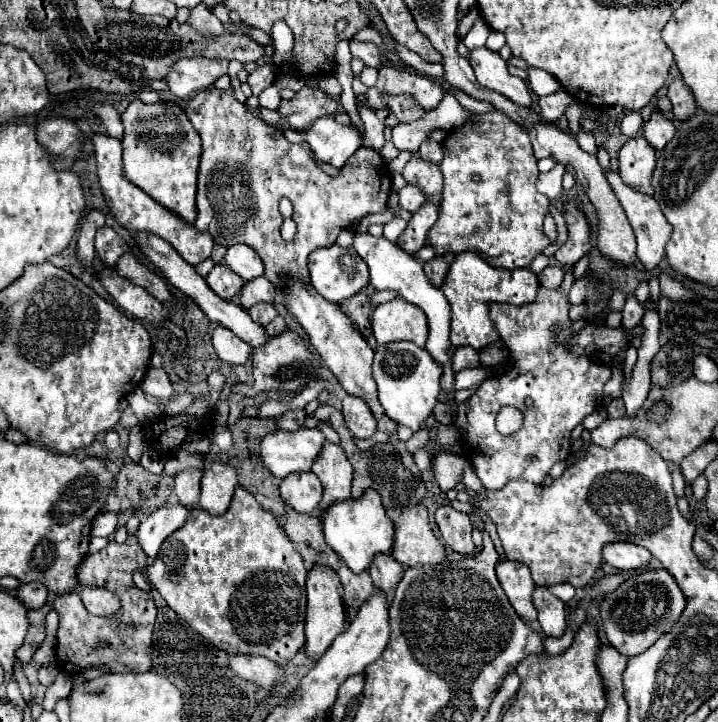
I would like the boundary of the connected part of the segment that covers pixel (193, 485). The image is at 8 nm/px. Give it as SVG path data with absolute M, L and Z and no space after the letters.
M188 468L188 470L180 472L180 474L176 474L174 492L176 492L180 504L186 504L188 508L198 504L202 472L204 472L204 468Z

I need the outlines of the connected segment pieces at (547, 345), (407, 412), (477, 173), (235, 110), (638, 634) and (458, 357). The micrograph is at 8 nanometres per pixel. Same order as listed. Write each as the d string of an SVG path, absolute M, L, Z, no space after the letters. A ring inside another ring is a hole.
M538 288L536 300L520 306L512 304L490 304L490 318L496 326L496 332L504 346L508 348L508 356L512 358L512 366L506 368L504 374L486 378L476 392L470 396L470 410L468 410L468 432L464 436L464 448L466 454L472 458L472 466L478 474L484 490L498 490L504 488L510 480L528 480L534 484L542 484L548 476L548 470L558 462L566 460L570 456L570 432L594 410L598 410L604 404L604 384L610 380L612 370L604 364L592 362L588 356L576 354L570 350L572 336L564 342L558 342L558 336L572 328L572 320L568 318L570 302L568 294L560 288L548 290ZM526 398L532 398L534 404L526 406ZM502 406L516 406L524 412L524 424L518 430L518 434L502 436L498 434L494 420ZM528 456L536 456L534 462L528 462Z
M392 342L390 346L376 348L372 374L378 384L378 398L384 406L384 412L396 424L408 426L414 432L420 430L420 422L430 416L438 402L442 376L440 364L436 364L424 348L414 346L414 342Z
M502 112L482 114L478 124L464 124L448 132L442 142L444 160L440 170L444 174L444 198L440 202L440 214L436 224L430 228L428 246L436 250L436 256L446 252L478 252L486 256L492 266L502 268L526 268L532 258L540 254L550 240L544 234L544 214L550 210L550 200L536 190L538 166L532 154L530 130L526 126L514 124Z
M216 88L198 92L188 102L186 116L202 138L202 158L200 158L198 198L196 198L198 222L194 222L194 226L206 228L206 232L212 234L214 242L220 242L224 246L232 246L236 242L244 242L252 246L266 266L266 278L274 282L274 286L280 284L278 276L282 274L296 276L306 282L308 256L312 250L334 244L342 230L354 226L358 220L362 220L368 214L378 214L386 210L388 194L392 188L390 168L386 166L382 156L372 148L360 148L354 156L346 160L338 176L330 176L314 164L314 160L310 158L308 144L290 144L278 126L270 126L260 118L256 118L252 112L248 112L246 104L234 98L232 92L224 92ZM280 198L288 198L294 206L292 220L296 222L298 232L292 242L286 242L280 236L280 224L284 220L278 210Z
M652 570L634 580L626 580L602 602L602 622L610 644L624 656L636 656L650 648L662 634L670 632L674 622L686 608L686 596L676 584L674 576L664 570Z
M458 346L454 356L452 356L452 366L456 372L464 370L464 368L474 368L474 366L480 366L478 362L478 352L470 346Z

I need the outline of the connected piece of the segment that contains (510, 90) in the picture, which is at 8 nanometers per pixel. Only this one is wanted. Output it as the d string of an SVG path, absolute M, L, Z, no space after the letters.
M474 48L470 52L470 64L476 72L476 80L482 88L494 90L506 98L510 98L514 104L530 108L534 106L534 98L526 86L526 82L518 76L512 76L506 70L506 62L500 58L498 52L492 52L488 48Z

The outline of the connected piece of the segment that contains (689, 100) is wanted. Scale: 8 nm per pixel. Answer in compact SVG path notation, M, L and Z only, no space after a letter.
M680 78L670 82L668 98L672 102L672 112L676 114L678 120L686 120L686 118L690 118L690 114L694 114L698 110L698 104L694 100L692 90L686 88L686 84Z

